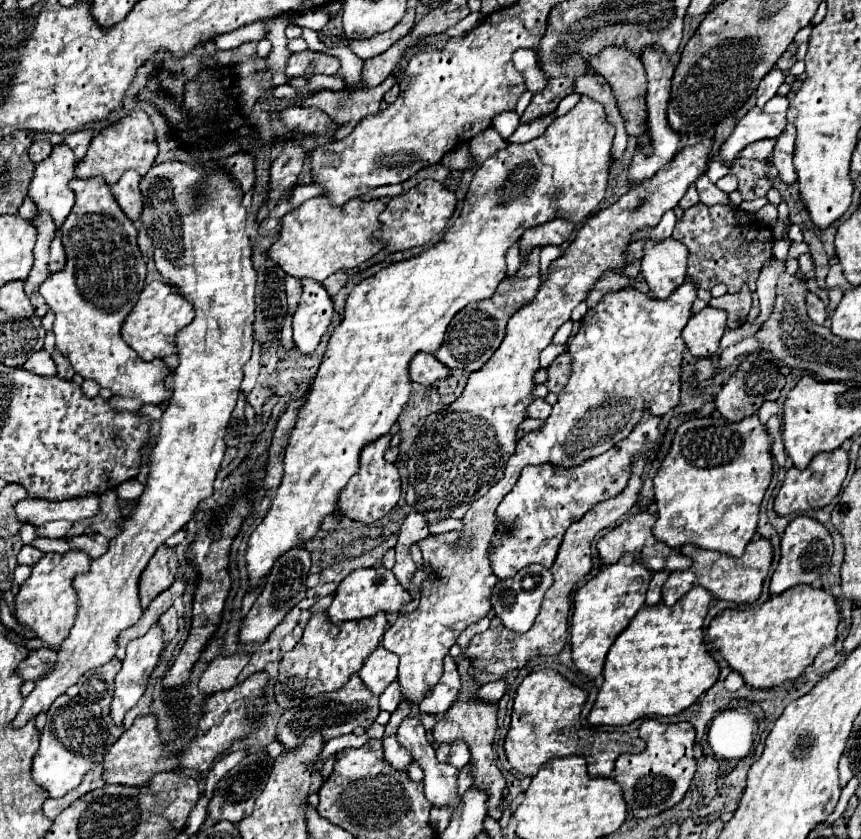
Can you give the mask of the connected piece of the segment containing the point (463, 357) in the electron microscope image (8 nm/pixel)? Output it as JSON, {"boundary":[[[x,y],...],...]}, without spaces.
{"boundary":[[[536,248],[528,256],[528,260],[520,266],[520,272],[516,276],[500,282],[492,298],[470,304],[462,312],[458,312],[456,318],[452,318],[452,324],[448,326],[448,332],[446,332],[446,340],[442,348],[434,354],[440,362],[444,362],[452,370],[470,372],[470,370],[478,370],[488,358],[492,358],[492,352],[496,352],[496,348],[500,346],[504,338],[506,324],[512,318],[512,314],[518,312],[530,300],[534,300],[538,292],[538,254],[540,254],[540,248]]]}

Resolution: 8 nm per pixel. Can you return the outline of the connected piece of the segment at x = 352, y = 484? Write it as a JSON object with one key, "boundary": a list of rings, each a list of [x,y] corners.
{"boundary":[[[390,434],[380,436],[380,440],[374,440],[372,444],[368,444],[368,448],[364,448],[364,452],[360,452],[360,472],[356,472],[352,480],[348,480],[348,484],[344,486],[344,492],[340,492],[338,506],[336,506],[338,516],[348,520],[358,520],[358,522],[378,522],[398,504],[402,492],[398,466],[386,462],[384,458],[390,440],[392,440]]]}

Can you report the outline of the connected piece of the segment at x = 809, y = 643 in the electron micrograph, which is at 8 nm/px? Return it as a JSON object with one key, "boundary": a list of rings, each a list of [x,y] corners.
{"boundary":[[[798,584],[796,588],[790,588],[788,592],[782,592],[780,596],[772,596],[764,604],[756,608],[730,608],[724,610],[720,616],[716,616],[710,622],[708,636],[714,642],[714,646],[720,650],[720,654],[728,660],[730,668],[740,672],[744,676],[744,682],[752,688],[774,688],[782,684],[784,680],[798,678],[806,666],[810,666],[816,658],[816,654],[828,646],[834,644],[838,638],[838,604],[836,598],[822,590],[812,588],[806,584]]]}

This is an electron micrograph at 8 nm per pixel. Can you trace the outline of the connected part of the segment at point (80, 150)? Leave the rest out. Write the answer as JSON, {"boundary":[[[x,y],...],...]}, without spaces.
{"boundary":[[[78,130],[78,132],[68,134],[64,138],[64,144],[68,144],[72,148],[72,152],[76,154],[76,160],[82,160],[90,146],[90,140],[92,140],[92,130]]]}

